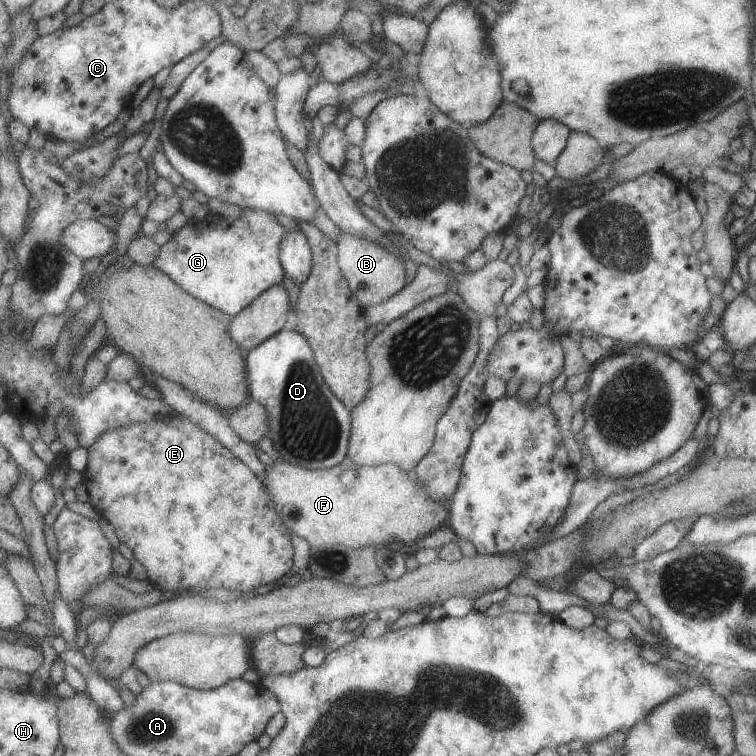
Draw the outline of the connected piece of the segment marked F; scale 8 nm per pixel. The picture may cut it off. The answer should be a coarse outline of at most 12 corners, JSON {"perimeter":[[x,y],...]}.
{"perimeter":[[273,462],[264,482],[312,547],[418,542],[450,520],[398,464]]}

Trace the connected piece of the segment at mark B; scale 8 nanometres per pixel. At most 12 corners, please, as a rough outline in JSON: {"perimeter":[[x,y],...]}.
{"perimeter":[[338,234],[338,259],[363,309],[407,284],[382,244]]}

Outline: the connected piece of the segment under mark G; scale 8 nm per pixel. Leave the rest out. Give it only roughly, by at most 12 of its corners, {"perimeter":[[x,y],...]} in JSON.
{"perimeter":[[276,215],[189,221],[154,265],[243,312],[285,280]]}

